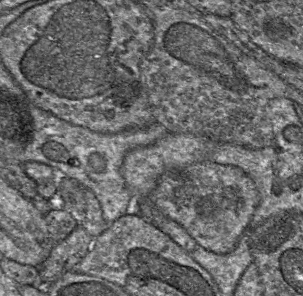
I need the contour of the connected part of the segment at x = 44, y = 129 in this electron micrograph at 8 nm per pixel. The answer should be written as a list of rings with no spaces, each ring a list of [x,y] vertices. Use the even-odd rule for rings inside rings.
[[[29,103],[27,109],[31,120],[32,137],[17,156],[17,161],[21,164],[28,161],[41,162],[52,167],[58,175],[72,178],[84,189],[91,190],[97,197],[103,218],[108,224],[129,212],[135,212],[132,210],[133,196],[122,175],[124,157],[132,149],[152,145],[165,137],[169,132],[163,125],[155,121],[144,128],[104,134],[73,125]],[[92,154],[99,154],[105,159],[106,165],[103,171],[97,172],[90,165]]]

